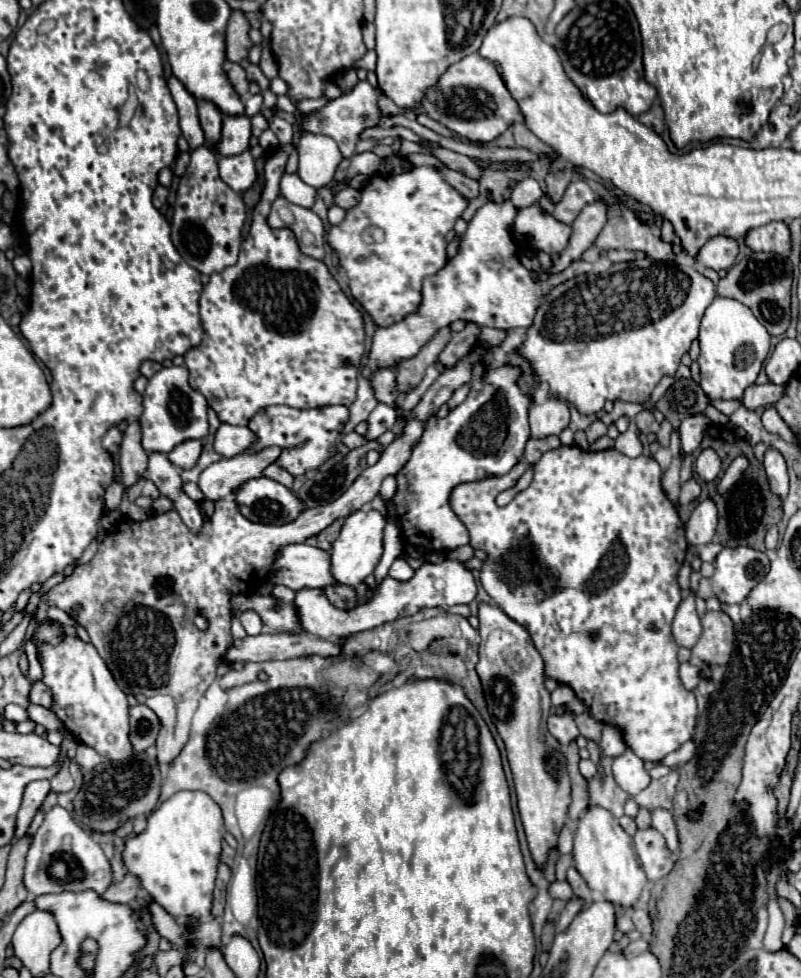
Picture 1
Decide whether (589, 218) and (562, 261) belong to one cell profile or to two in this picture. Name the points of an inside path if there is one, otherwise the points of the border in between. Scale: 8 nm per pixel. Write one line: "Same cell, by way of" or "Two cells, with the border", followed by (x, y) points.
Same cell, by way of (580, 241)

